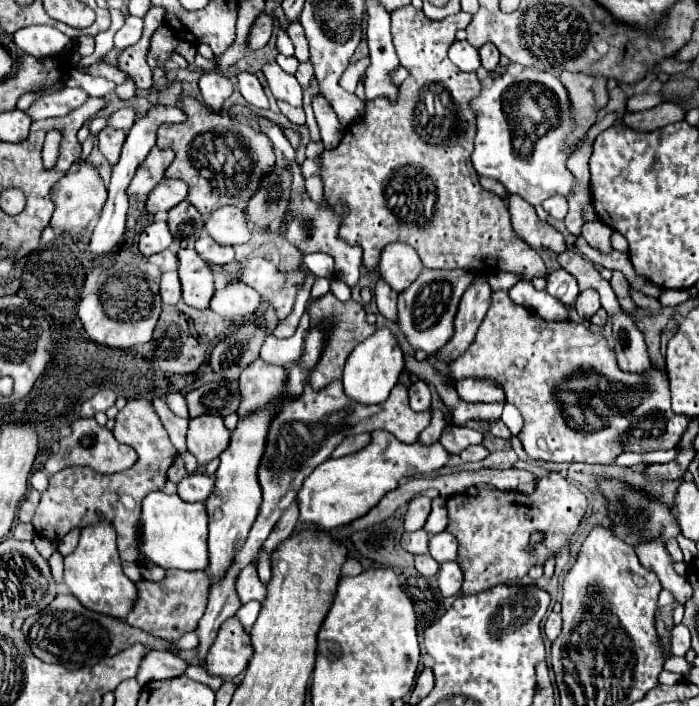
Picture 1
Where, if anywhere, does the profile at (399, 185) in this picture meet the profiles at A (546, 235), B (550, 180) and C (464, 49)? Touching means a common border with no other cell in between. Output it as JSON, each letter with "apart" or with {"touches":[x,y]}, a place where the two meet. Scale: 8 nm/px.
{"A":{"touches":[515,230]},"B":{"touches":[473,132]},"C":{"touches":[454,63]}}

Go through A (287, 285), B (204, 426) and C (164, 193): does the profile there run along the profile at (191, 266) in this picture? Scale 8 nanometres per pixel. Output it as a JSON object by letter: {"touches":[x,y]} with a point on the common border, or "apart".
{"A":"apart","B":"apart","C":"apart"}

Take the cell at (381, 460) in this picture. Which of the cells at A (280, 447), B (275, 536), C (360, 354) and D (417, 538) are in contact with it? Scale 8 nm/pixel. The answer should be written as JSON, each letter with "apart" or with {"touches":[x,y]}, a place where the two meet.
{"A":{"touches":[394,436]},"B":{"touches":[298,515]},"C":"apart","D":"apart"}

